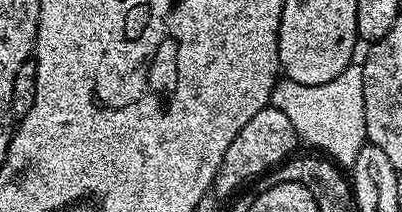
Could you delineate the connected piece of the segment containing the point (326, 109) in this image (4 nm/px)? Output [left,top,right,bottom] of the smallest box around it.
[270,63,368,167]

